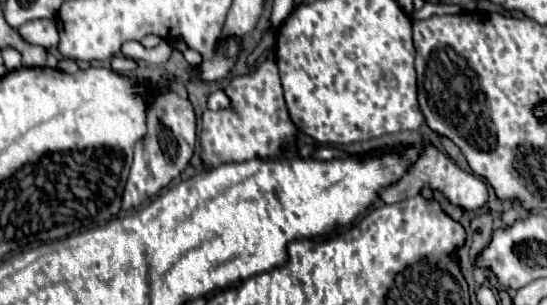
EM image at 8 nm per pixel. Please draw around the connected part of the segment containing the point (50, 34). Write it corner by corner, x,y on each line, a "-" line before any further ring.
53,19
27,21
17,31
25,41
29,41
33,45
41,45
41,47
51,49
51,51
55,51
59,45
59,33
57,33

